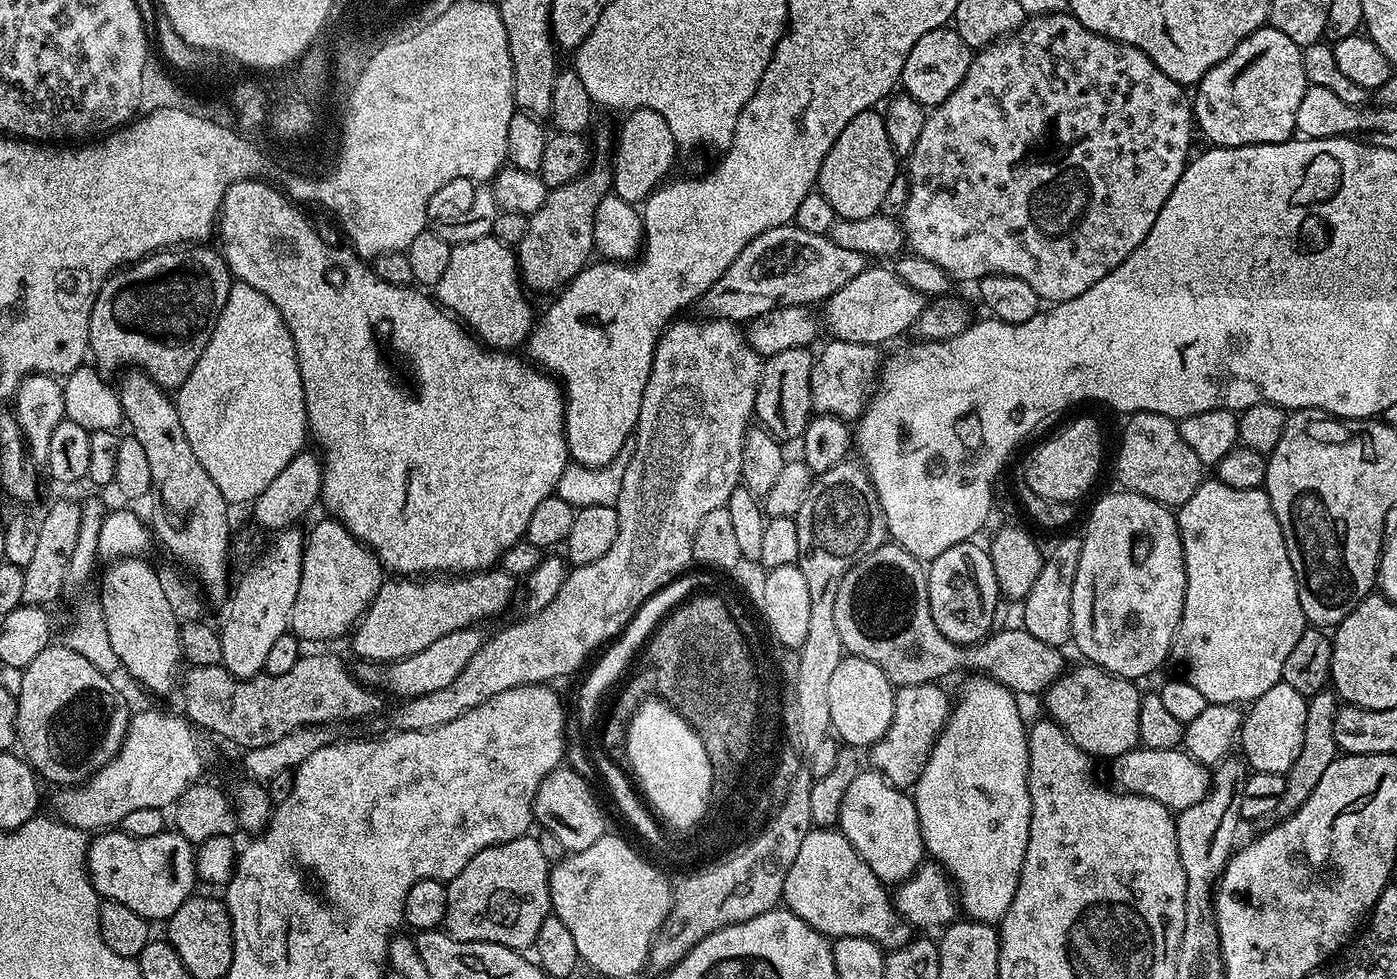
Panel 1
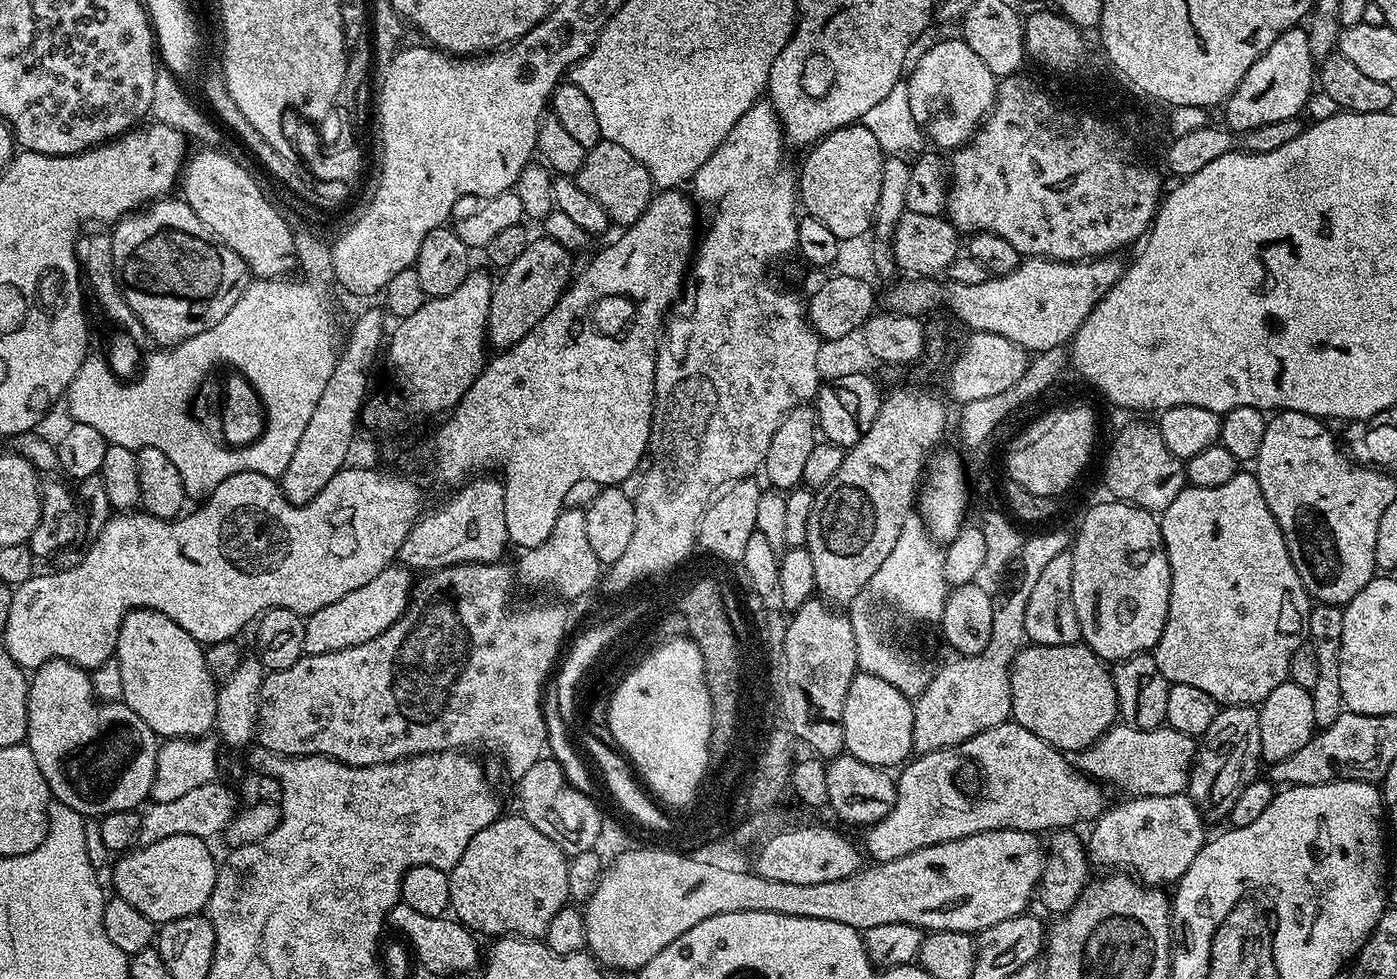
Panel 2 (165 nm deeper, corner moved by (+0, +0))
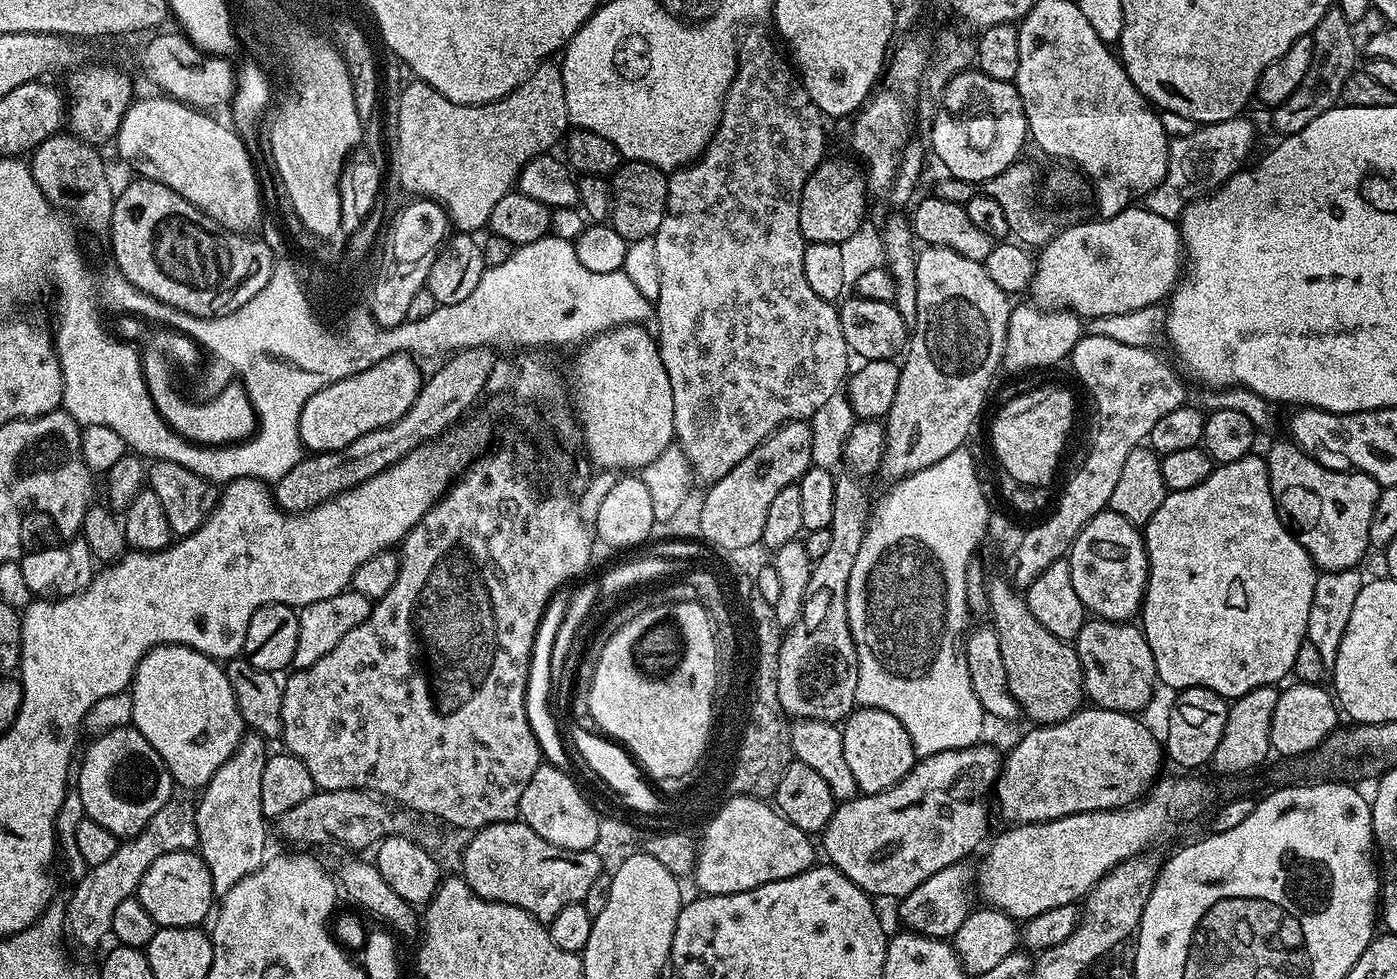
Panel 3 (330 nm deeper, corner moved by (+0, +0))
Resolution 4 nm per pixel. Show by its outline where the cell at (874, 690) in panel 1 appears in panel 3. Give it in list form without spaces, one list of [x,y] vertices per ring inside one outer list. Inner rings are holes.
[[[857,707],[852,715],[843,721],[842,731],[842,750],[846,750],[846,763],[850,765],[850,770],[854,773],[854,782],[861,793],[884,792],[887,788],[893,788],[900,780],[906,778],[906,774],[917,762],[918,757],[910,734],[906,734],[902,722],[894,718],[894,714],[886,714],[886,710]]]

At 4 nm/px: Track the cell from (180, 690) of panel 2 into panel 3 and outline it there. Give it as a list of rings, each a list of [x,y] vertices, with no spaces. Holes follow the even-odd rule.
[[[160,644],[152,648],[138,662],[130,685],[133,700],[131,723],[158,750],[162,762],[170,770],[173,781],[184,788],[202,790],[218,774],[218,770],[232,757],[236,747],[246,735],[246,725],[238,710],[234,690],[230,686],[227,671],[211,656],[181,644]]]

